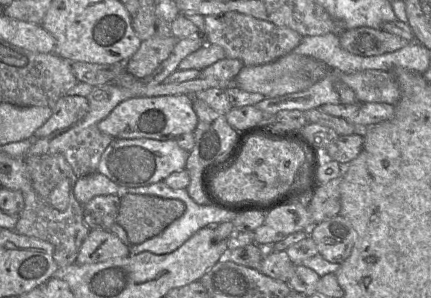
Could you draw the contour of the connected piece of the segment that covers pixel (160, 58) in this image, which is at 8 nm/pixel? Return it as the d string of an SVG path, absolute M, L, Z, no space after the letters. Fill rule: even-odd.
M152 37L141 42L137 52L127 60L126 72L138 79L150 75L169 57L177 39Z

